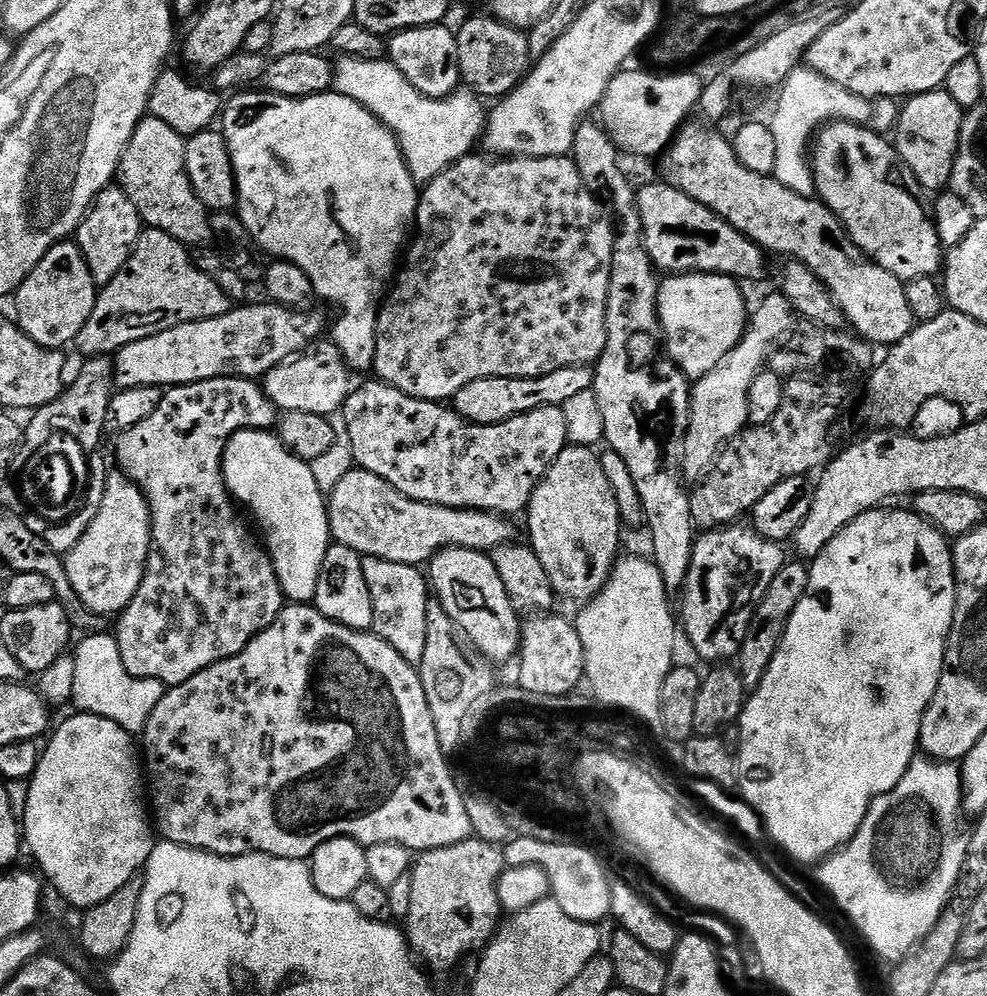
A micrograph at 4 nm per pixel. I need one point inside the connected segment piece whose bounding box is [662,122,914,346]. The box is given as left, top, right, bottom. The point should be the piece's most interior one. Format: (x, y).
(701, 162)

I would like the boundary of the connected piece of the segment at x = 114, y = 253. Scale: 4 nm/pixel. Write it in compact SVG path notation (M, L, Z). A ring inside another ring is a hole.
M118 186L103 188L74 233L74 242L80 248L80 254L94 283L98 286L108 284L114 274L122 270L124 263L132 256L141 231L142 221L134 202L130 202L130 198L126 198L126 194Z

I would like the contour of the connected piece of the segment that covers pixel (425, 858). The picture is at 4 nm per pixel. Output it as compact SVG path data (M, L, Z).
M475 838L454 846L432 848L415 857L410 869L412 885L406 939L411 951L421 961L424 959L429 969L448 972L471 952L476 954L488 947L502 923L496 883L504 870L503 851L495 844Z

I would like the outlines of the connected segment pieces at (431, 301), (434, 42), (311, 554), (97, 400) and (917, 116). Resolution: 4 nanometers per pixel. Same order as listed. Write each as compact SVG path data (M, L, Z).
M488 154L476 155L463 156L430 183L423 185L420 205L416 207L414 235L403 253L390 291L380 306L372 363L374 376L379 383L402 390L402 394L410 398L448 402L456 397L462 386L466 386L466 382L474 382L478 378L538 378L554 374L554 370L595 365L602 350L606 350L606 302L612 273L614 224L606 208L604 213L603 206L596 201L592 193L595 191L582 182L578 166L568 156L493 158Z
M439 23L430 24L427 28L403 28L400 32L391 33L386 40L387 59L391 60L394 66L398 66L398 70L402 70L402 74L406 78L406 82L410 82L410 86L414 86L422 94L435 100L452 95L462 84L460 67L458 66L456 33L451 27L449 29L444 27L443 23Z
M248 428L244 432L235 432L224 447L224 481L233 501L240 506L248 504L249 510L252 511L257 524L255 527L258 532L260 527L259 535L278 574L278 582L284 591L285 601L293 604L315 601L318 578L322 574L322 562L333 543L333 538L328 525L326 494L318 490L318 482L314 482L311 463L300 460L290 450L286 450L279 436L271 431Z
M93 356L83 361L80 373L71 377L70 383L61 392L54 402L35 409L32 416L22 428L25 441L33 440L33 445L39 446L48 441L52 436L72 436L84 451L92 454L100 444L100 439L106 436L106 410L110 406L110 398L114 391L114 364L107 356Z
M943 90L909 96L903 101L902 107L899 109L899 116L894 129L895 150L902 158L902 162L906 162L910 174L914 174L916 181L929 193L939 193L951 185L964 114L965 109L960 108L958 102L954 102L954 98L950 98L950 94Z

